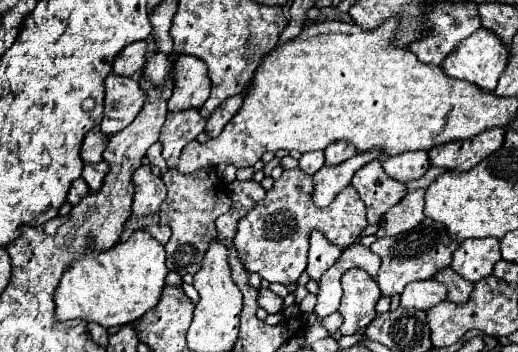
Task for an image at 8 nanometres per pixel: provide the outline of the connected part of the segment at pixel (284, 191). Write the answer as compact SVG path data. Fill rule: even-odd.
M299 167L285 169L283 175L275 181L273 189L267 191L267 197L239 221L235 247L241 259L245 261L247 271L259 273L269 283L273 281L283 285L297 283L297 279L307 267L309 235L313 229L321 231L333 245L347 249L367 227L365 203L361 201L355 187L351 185L345 187L325 209L313 205L311 193L313 193L313 179L305 175L305 171L301 171Z

